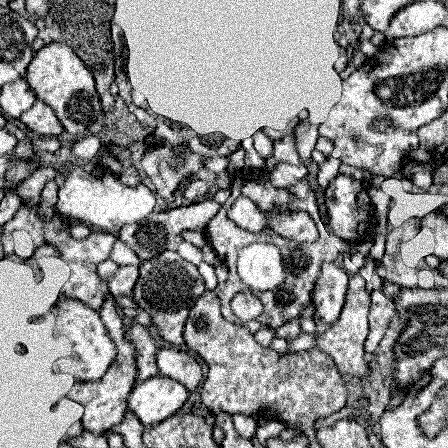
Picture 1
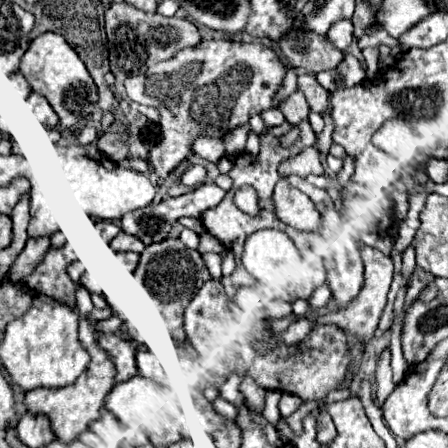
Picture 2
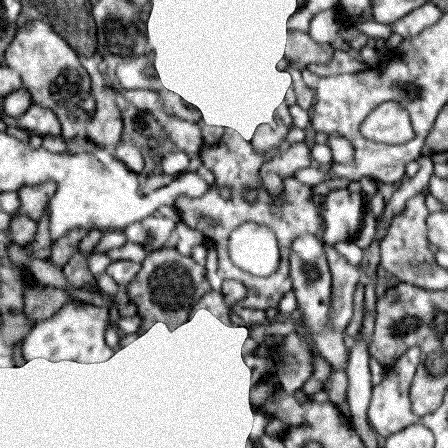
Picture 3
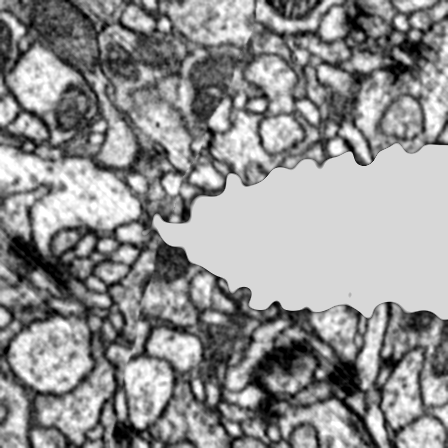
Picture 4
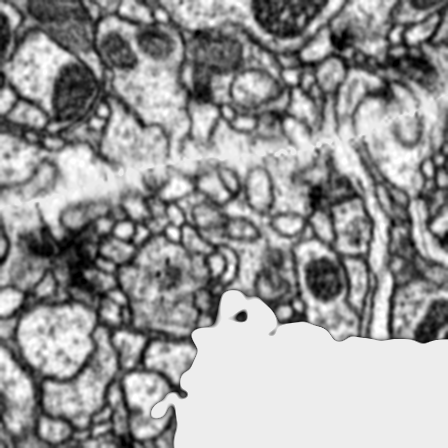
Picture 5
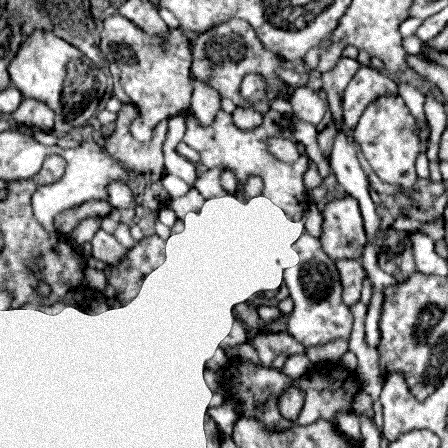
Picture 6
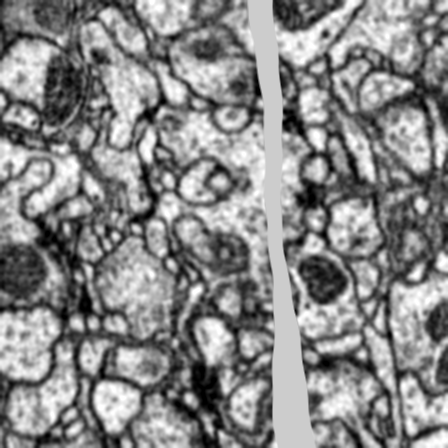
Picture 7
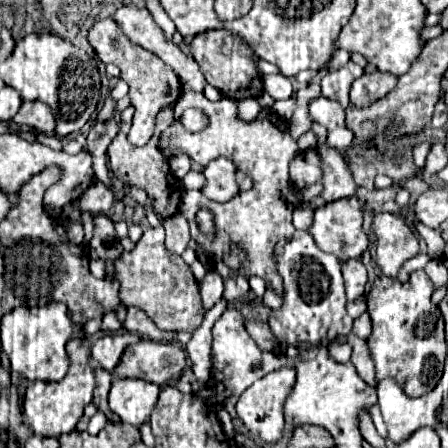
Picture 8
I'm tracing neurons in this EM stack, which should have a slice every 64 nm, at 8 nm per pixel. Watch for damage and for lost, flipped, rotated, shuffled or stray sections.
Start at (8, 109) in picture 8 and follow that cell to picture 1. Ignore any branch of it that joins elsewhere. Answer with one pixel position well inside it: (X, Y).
(16, 98)

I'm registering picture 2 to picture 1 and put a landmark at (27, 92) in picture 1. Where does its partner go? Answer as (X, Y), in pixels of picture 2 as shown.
(24, 83)

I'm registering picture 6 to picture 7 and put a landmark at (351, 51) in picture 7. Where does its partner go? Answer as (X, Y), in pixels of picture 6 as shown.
(341, 52)

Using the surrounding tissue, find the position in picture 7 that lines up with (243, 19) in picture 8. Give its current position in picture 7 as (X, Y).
(225, 22)

